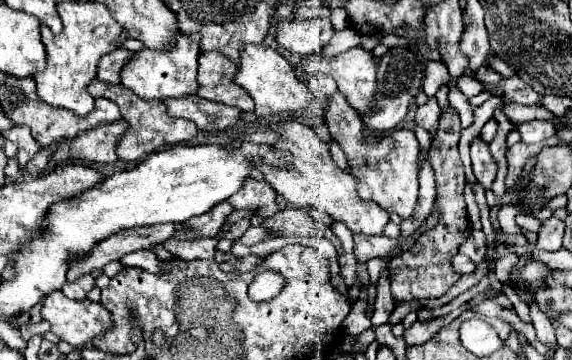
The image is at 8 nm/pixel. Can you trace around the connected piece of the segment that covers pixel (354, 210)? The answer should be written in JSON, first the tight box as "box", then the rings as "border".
{"box":[257,120,389,236],"border":[[[287,120],[271,124],[269,128],[281,134],[281,140],[273,146],[291,152],[295,168],[293,170],[269,168],[265,164],[257,164],[257,168],[261,168],[265,180],[277,190],[279,196],[283,196],[285,202],[305,210],[319,208],[327,212],[333,220],[345,222],[351,232],[367,236],[383,236],[383,228],[389,222],[389,214],[383,208],[377,208],[377,204],[369,204],[367,200],[361,200],[361,196],[357,196],[357,178],[349,170],[341,170],[335,164],[327,144],[309,126],[299,124],[295,120]]]}

